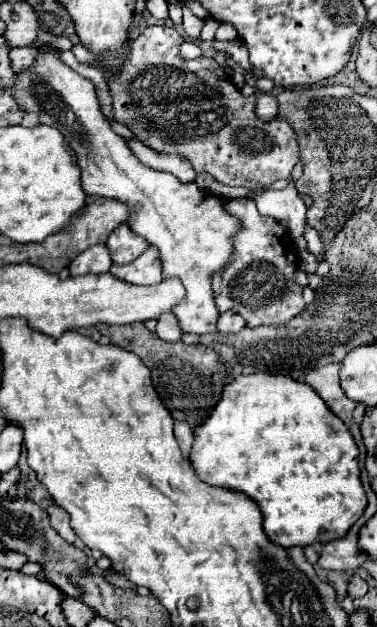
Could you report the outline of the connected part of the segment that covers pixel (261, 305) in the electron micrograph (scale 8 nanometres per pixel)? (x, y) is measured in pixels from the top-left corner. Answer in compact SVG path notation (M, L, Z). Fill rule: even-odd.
M227 199L225 207L241 219L243 229L239 231L239 235L235 235L233 265L227 265L223 267L223 271L213 275L217 309L221 313L239 313L247 321L247 327L281 325L291 321L305 309L305 301L303 287L295 281L297 255L293 253L293 247L289 249L285 227L279 227L279 223L275 223L275 219L271 217L259 215L251 199Z

